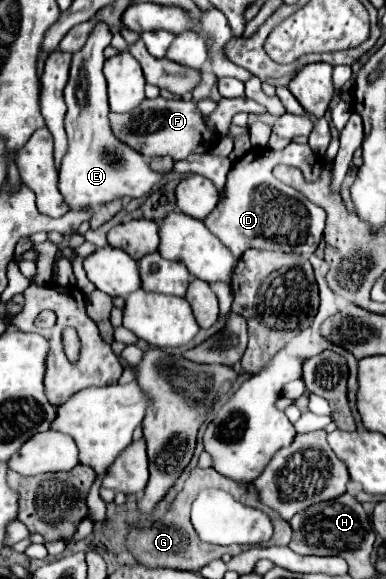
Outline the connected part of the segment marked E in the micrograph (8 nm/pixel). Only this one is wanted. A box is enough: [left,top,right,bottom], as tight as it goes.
[58,22,166,208]

